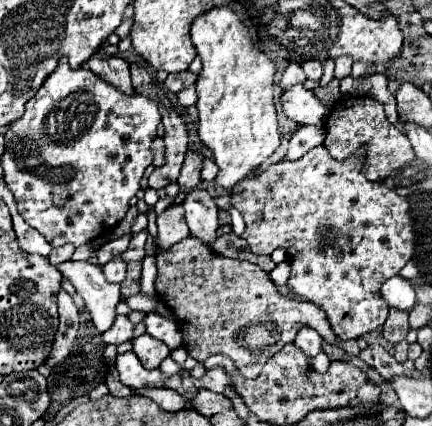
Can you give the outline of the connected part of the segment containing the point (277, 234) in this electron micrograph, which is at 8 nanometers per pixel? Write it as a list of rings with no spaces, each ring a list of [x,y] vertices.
[[[319,145],[293,163],[283,159],[267,171],[249,175],[231,191],[231,203],[245,219],[245,233],[241,237],[249,243],[251,251],[271,255],[277,247],[283,247],[293,267],[289,287],[295,295],[325,311],[339,339],[357,339],[385,323],[389,307],[381,299],[379,289],[383,281],[397,275],[411,259],[415,245],[407,199],[385,187],[385,183],[365,179],[363,151],[367,151],[367,147],[359,147],[347,161],[337,161]]]

